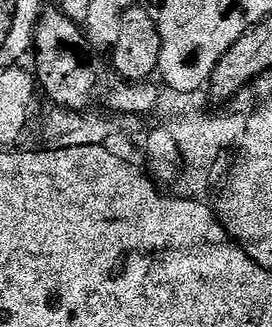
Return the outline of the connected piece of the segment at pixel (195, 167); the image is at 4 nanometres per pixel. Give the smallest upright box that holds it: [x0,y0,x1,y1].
[156,88,249,174]

